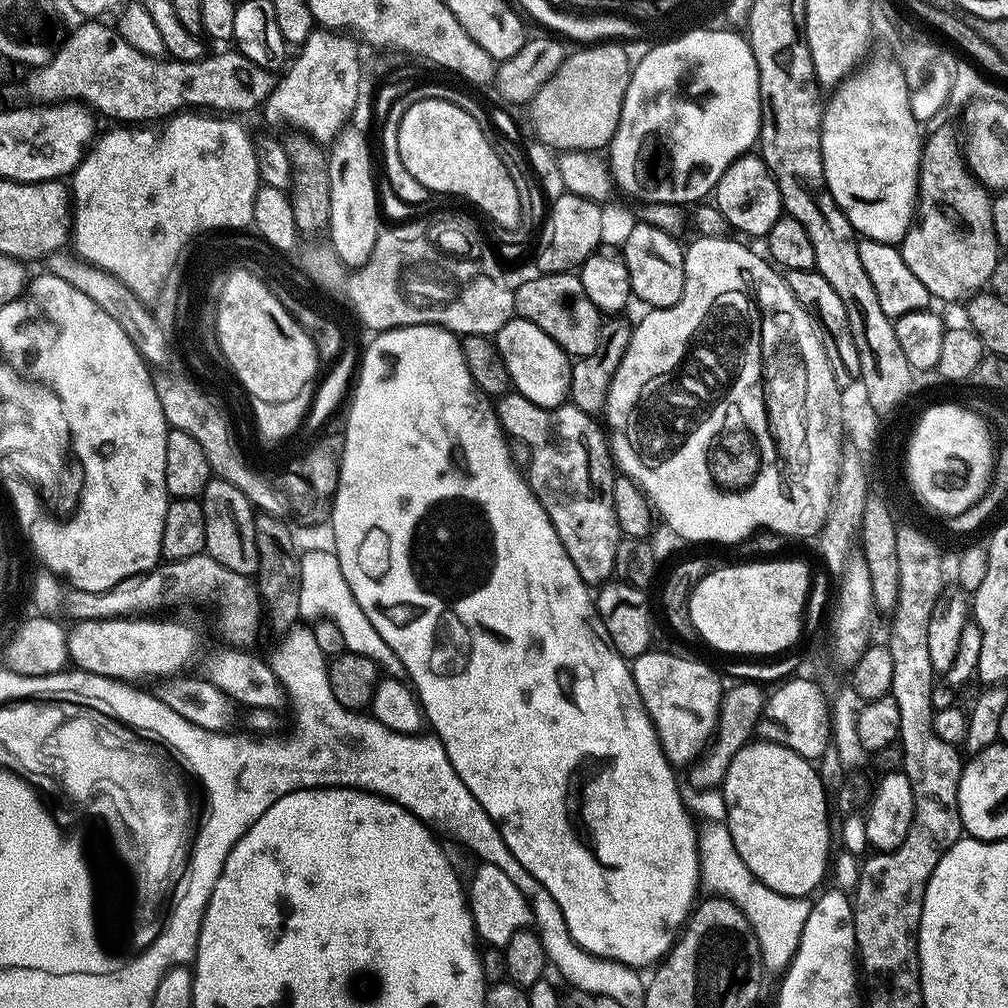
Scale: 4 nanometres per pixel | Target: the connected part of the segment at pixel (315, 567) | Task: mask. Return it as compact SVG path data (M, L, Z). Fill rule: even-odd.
M327 547L316 548L313 552L303 553L300 556L300 593L298 594L298 610L300 611L300 620L306 622L315 622L317 620L329 620L342 630L344 647L347 651L357 652L366 658L373 660L380 652L394 656L392 658L392 674L404 672L402 662L390 646L386 646L382 634L374 630L374 622L366 618L362 606L354 598L350 586L346 586L346 578L342 578L342 566L338 566L338 558L335 551Z

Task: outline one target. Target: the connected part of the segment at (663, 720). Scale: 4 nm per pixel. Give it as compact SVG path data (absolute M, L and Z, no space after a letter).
M656 651L643 652L631 661L634 686L638 686L638 694L650 714L668 760L674 766L688 766L704 751L714 735L722 687L710 665L688 656Z

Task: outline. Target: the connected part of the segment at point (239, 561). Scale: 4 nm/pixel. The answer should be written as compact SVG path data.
M213 478L209 480L203 496L199 497L202 514L206 518L206 542L204 552L213 556L222 566L243 576L252 576L258 566L256 545L256 518L252 504L230 482Z

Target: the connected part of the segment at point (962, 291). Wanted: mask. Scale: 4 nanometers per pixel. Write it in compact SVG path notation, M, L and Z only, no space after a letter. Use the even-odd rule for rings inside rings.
M936 128L927 133L920 153L918 179L918 218L913 219L898 247L906 266L926 286L929 297L940 300L964 300L977 295L989 283L998 259L994 224L991 221L993 197L966 167L958 136L948 128Z

